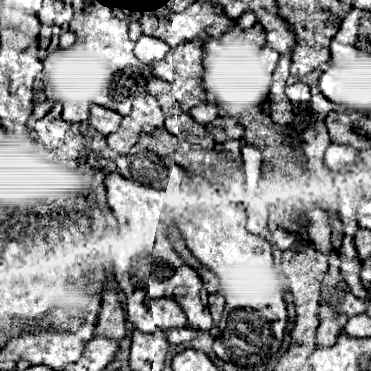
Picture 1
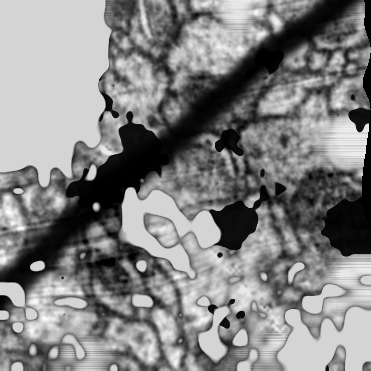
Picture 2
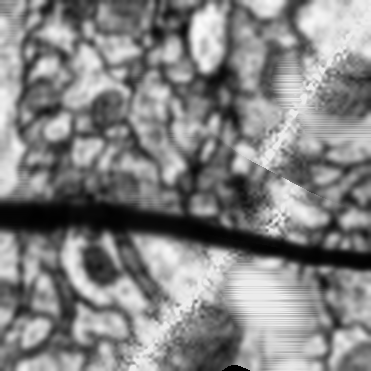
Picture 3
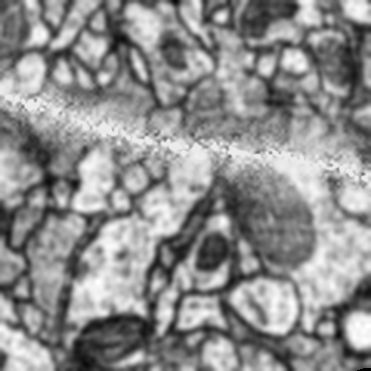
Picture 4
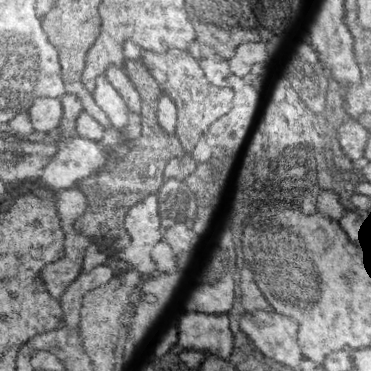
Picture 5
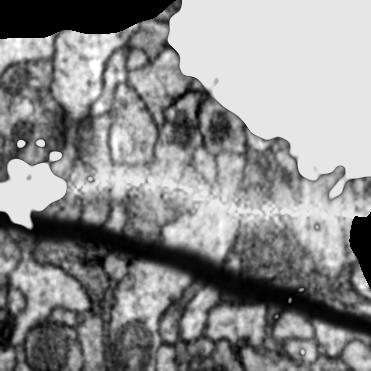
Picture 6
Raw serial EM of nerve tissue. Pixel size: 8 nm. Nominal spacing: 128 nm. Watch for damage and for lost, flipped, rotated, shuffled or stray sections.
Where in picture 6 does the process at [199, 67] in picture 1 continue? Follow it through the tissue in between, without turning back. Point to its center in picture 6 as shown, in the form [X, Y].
[180, 135]

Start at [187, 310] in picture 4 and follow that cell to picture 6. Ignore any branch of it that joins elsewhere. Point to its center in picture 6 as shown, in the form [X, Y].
[248, 326]

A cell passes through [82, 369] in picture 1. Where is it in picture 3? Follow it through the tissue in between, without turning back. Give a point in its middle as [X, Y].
[38, 329]

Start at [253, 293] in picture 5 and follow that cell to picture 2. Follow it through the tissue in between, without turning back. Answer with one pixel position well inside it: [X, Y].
[67, 261]

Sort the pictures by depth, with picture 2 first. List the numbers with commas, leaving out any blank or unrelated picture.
2, 4, 5, 1, 3, 6

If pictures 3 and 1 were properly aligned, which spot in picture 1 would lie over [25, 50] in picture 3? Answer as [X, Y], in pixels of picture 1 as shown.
[35, 38]

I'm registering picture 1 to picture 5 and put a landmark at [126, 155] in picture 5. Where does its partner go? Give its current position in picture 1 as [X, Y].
[274, 114]

